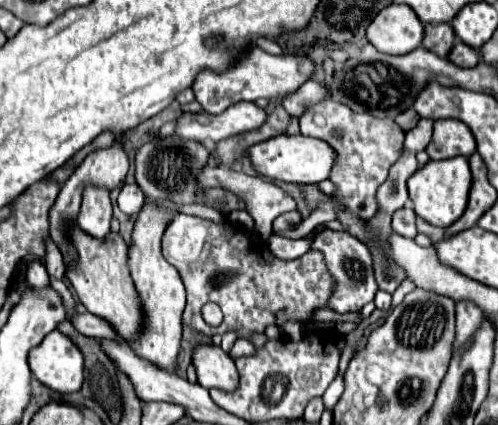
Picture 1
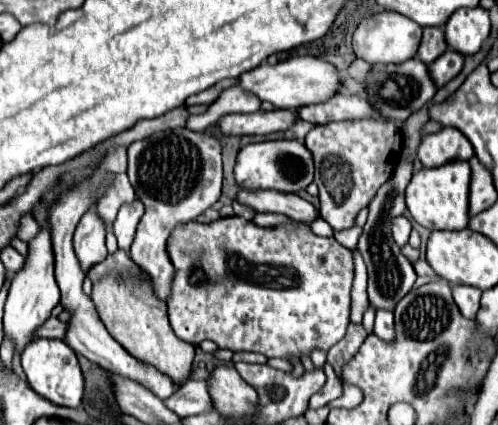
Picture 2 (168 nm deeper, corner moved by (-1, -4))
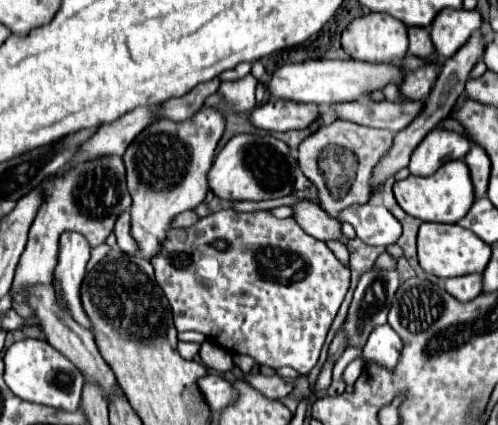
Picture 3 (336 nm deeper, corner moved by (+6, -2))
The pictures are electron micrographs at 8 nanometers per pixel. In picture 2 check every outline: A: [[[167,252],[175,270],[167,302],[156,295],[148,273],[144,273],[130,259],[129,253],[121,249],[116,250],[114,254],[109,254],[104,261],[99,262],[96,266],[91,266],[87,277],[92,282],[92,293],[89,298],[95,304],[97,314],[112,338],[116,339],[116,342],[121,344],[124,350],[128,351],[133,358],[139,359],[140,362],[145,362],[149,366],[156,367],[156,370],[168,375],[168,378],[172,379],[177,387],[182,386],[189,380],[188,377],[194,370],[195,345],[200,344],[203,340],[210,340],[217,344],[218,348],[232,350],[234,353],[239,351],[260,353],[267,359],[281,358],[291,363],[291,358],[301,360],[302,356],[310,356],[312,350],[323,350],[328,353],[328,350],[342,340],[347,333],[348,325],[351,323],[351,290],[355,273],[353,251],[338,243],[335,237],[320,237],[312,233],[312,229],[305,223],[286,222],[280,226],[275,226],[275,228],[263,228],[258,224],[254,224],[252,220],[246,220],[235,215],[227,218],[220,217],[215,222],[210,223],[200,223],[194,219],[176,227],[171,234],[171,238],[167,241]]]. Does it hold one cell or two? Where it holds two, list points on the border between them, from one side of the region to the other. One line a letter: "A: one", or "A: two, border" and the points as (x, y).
A: two, border (167, 302), (166, 311), (171, 329), (181, 339), (194, 345)

